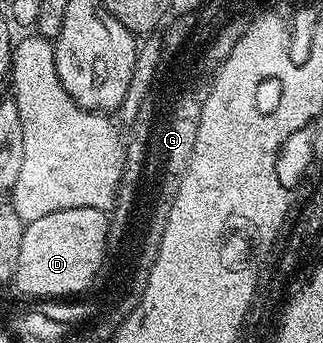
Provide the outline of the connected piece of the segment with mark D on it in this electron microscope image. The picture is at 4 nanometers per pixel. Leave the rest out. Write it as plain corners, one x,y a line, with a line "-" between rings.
63,208
59,212
47,212
47,216
39,216
39,220
28,223
23,232
24,249
21,253
20,285
22,293
32,291
36,294
46,294
49,300
65,300
68,294
81,294
96,279
101,272
97,268
103,251
102,239
107,237
111,229
106,211
95,208

